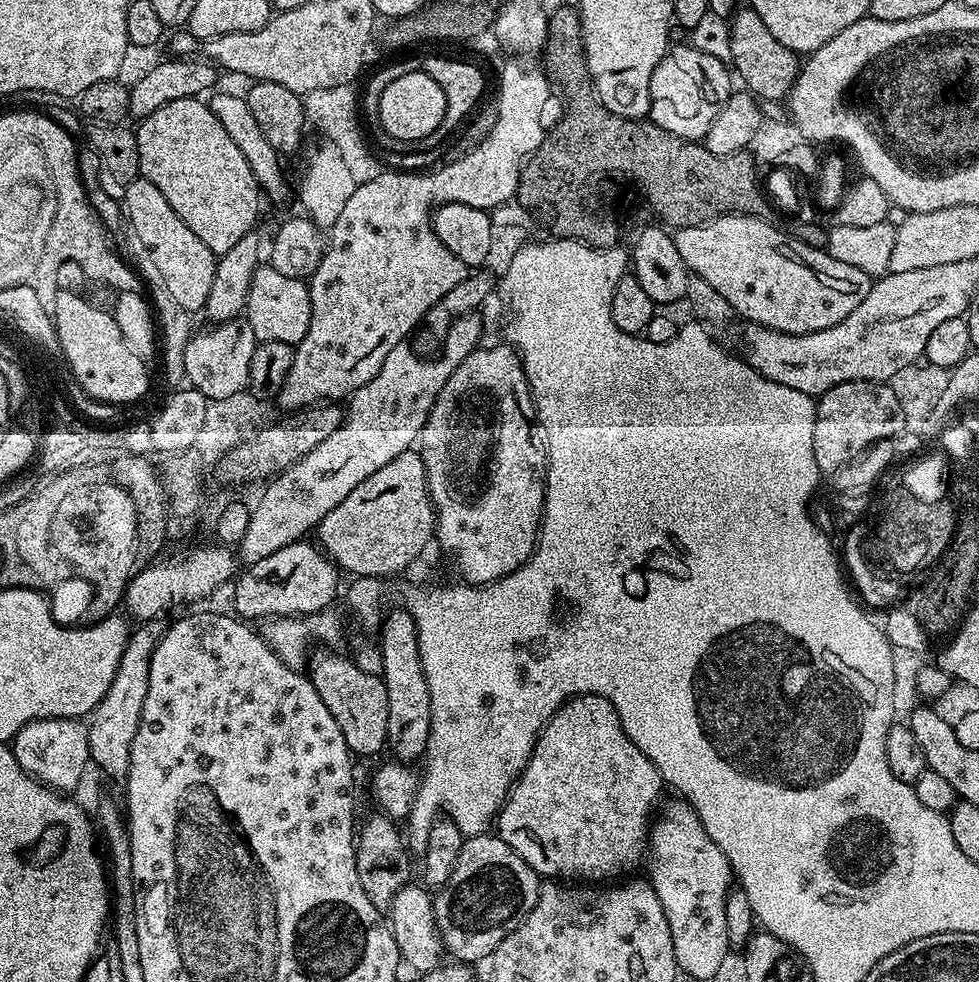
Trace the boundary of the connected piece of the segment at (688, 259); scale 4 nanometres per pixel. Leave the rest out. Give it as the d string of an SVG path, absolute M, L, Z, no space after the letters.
M729 214L707 224L681 228L675 233L678 254L682 254L682 262L686 262L691 275L710 282L730 302L733 313L745 316L743 319L749 324L761 324L786 334L810 334L842 322L870 294L873 277L854 266L846 266L846 262L838 262L823 248L811 248L787 231L779 232L773 224L759 216Z

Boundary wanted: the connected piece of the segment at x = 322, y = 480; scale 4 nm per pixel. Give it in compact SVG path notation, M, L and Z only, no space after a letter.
M479 315L458 316L451 323L437 360L423 360L408 342L394 346L386 354L382 370L366 386L352 393L338 430L326 442L314 446L298 463L267 481L268 489L261 494L260 501L251 505L250 526L238 545L239 559L245 565L270 558L274 550L305 539L354 486L366 482L370 474L382 470L386 462L394 462L398 454L409 451L419 441L436 395L446 386L448 376L482 344L484 330Z

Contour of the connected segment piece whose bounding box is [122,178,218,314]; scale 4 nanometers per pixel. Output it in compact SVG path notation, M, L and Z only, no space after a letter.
M137 178L123 185L122 192L126 228L132 231L133 238L144 247L144 256L150 268L148 270L159 278L166 294L170 294L170 298L174 298L182 310L189 314L199 313L210 294L210 282L214 282L217 253L208 249L206 242L202 242L202 238L198 238L198 234L194 234L194 230L190 230L190 226L186 226L178 214L174 214L170 202L166 202L154 182Z

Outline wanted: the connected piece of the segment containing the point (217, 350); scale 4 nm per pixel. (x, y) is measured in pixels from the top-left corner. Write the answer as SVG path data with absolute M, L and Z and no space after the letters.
M247 319L227 320L224 324L208 326L205 332L197 331L189 340L184 355L184 374L187 383L198 389L208 399L227 398L248 387L250 358L254 358L257 346L254 330Z

